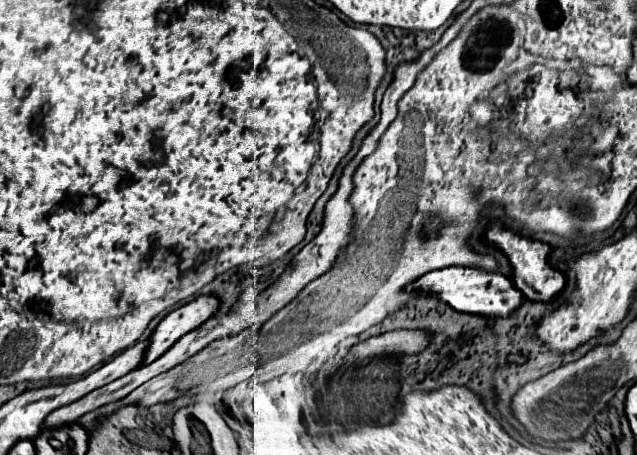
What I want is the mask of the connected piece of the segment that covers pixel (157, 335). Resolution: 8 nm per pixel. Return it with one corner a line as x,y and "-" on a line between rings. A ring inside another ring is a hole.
200,296
166,314
152,332
142,362
150,364
160,358
180,336
184,336
188,330
194,330
194,326
200,326
200,322
206,322
216,308
218,300
214,296

